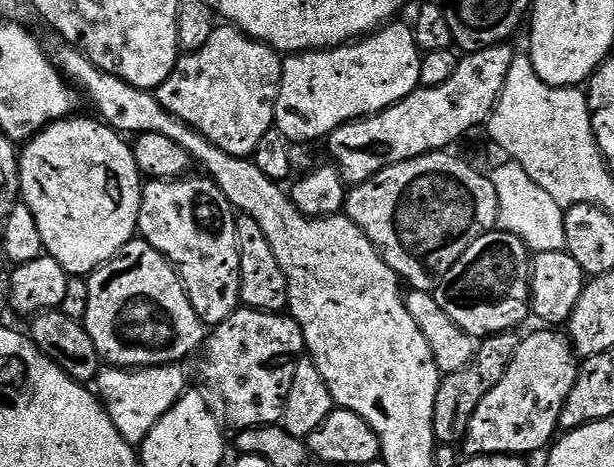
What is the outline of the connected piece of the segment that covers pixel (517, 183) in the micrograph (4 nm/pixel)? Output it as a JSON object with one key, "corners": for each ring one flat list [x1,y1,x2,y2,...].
{"corners":[[511,161,501,168,490,171,489,174,493,188,497,192,499,205,498,229,517,236,525,243,527,249,535,254,557,252,566,250,565,244,565,210,525,172,516,162]]}

